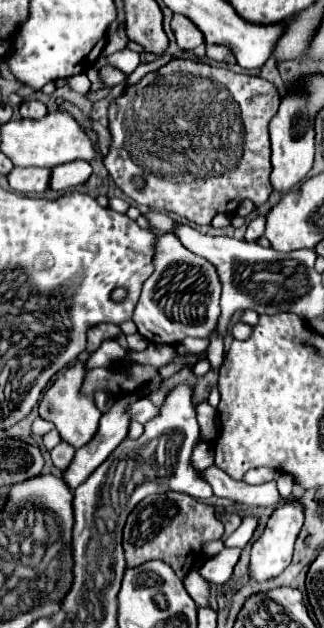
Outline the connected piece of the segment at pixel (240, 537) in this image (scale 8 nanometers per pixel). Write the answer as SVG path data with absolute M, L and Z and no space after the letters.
M255 515L243 517L243 523L241 523L239 529L225 541L225 545L227 545L227 547L245 547L245 545L251 541L255 529L257 529L257 523L259 523L259 519L257 519Z

